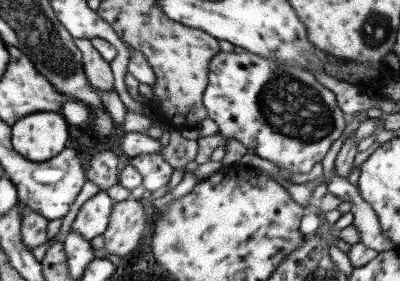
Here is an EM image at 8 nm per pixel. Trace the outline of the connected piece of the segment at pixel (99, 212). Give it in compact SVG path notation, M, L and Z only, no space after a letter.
M98 191L80 206L70 230L77 232L87 242L100 236L106 229L113 203L105 191Z

